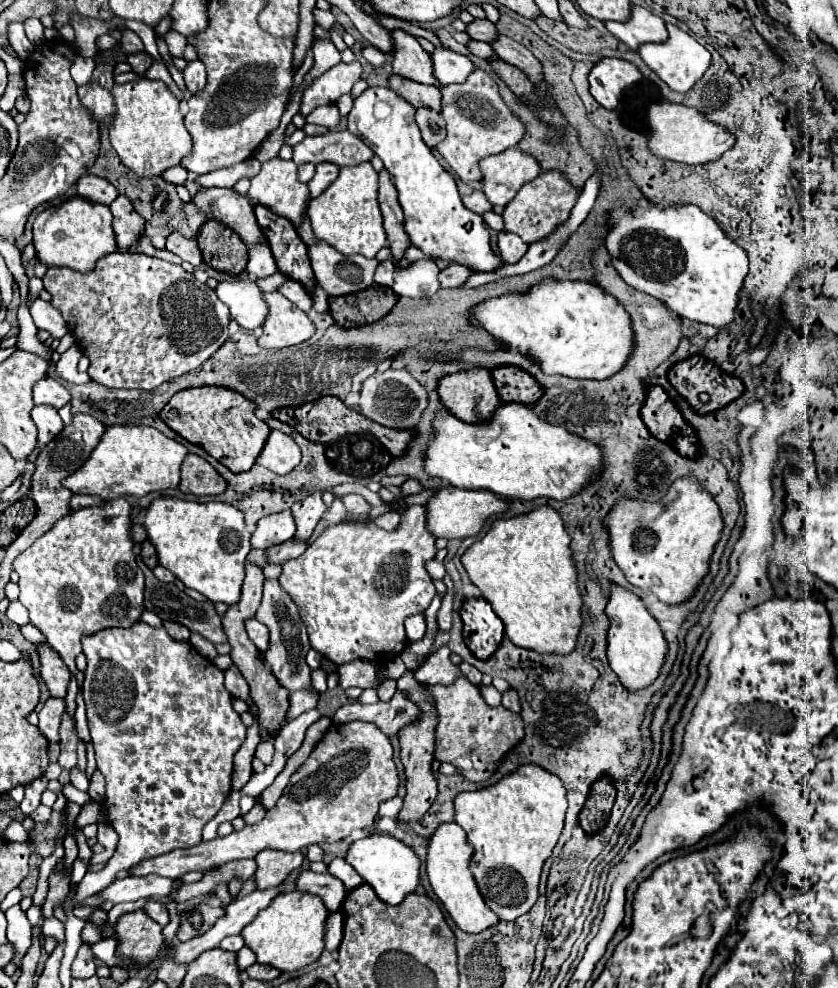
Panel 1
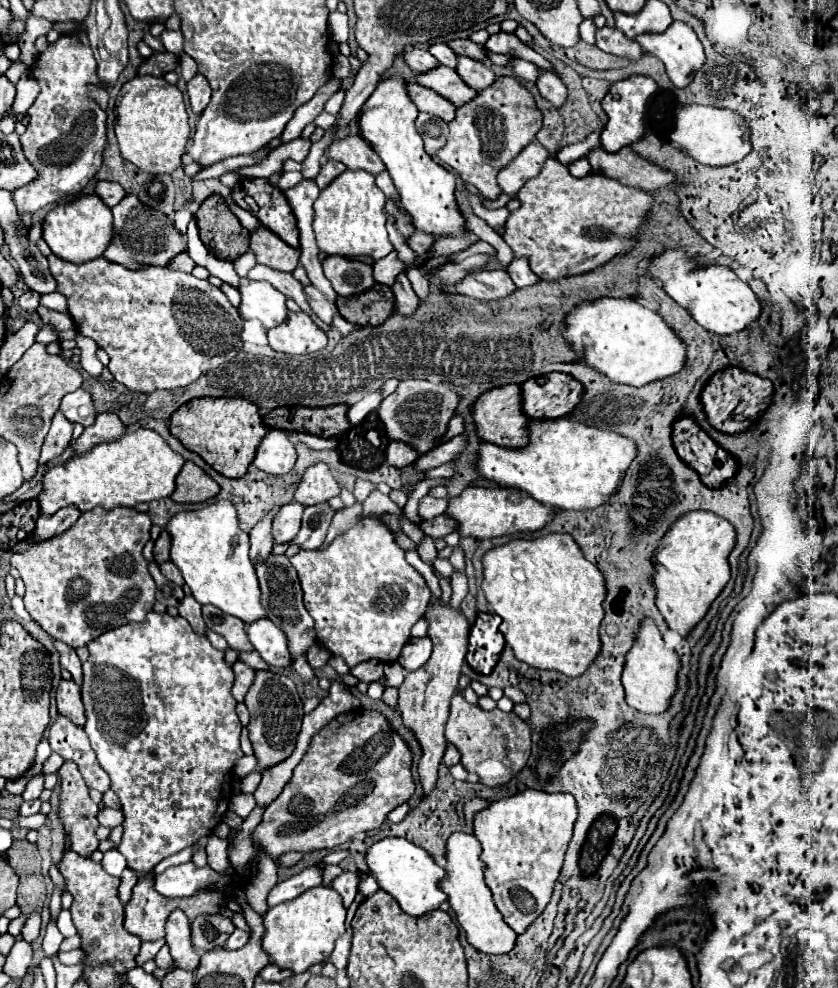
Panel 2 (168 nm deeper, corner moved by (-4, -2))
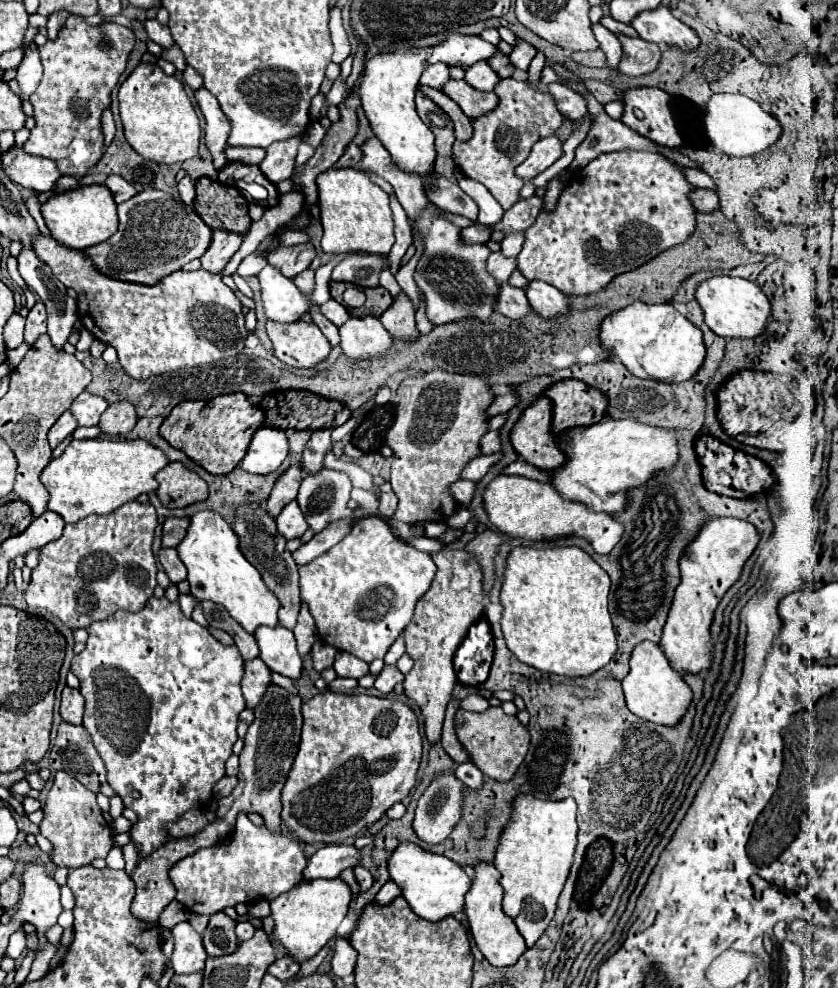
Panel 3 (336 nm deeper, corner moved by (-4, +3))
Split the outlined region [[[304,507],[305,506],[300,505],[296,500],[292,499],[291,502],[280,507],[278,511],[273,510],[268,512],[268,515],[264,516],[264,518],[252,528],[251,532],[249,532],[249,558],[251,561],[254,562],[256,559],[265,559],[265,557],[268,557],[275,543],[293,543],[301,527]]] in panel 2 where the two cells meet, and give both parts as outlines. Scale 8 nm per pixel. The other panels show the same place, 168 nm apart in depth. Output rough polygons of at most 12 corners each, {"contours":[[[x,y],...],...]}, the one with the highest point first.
{"contours":[[[292,499],[276,511],[274,543],[293,543],[304,507]],[[276,511],[249,532],[249,558],[265,559],[273,546]]]}

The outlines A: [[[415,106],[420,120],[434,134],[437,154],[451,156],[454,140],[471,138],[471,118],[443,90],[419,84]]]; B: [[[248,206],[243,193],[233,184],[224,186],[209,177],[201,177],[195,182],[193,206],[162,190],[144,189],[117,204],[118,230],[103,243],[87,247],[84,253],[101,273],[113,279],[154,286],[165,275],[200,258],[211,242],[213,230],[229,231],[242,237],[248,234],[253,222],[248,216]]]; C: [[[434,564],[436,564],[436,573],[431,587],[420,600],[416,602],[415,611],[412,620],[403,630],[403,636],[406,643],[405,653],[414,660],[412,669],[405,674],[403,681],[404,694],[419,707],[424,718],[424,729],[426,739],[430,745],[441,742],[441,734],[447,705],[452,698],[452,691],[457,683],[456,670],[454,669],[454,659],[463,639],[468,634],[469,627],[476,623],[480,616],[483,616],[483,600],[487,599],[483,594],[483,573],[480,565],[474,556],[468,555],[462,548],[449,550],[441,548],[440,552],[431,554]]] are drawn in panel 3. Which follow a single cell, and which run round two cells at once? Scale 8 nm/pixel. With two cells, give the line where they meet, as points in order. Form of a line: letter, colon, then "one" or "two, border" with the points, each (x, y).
A: two, border (417, 92), (430, 99), (451, 120), (456, 139)
B: two, border (193, 206), (193, 211), (213, 229)
C: one

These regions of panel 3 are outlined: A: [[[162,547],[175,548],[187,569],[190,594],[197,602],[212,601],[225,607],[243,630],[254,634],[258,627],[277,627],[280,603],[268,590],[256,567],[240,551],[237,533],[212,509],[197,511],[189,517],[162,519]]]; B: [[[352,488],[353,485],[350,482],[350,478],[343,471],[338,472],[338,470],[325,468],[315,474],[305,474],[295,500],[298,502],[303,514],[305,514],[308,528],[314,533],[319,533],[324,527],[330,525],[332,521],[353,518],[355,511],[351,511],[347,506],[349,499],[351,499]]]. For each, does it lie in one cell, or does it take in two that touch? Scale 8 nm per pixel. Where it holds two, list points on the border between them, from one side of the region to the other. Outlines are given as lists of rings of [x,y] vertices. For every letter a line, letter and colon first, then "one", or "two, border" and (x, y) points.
A: two, border (189, 518), (186, 533), (174, 547)
B: one

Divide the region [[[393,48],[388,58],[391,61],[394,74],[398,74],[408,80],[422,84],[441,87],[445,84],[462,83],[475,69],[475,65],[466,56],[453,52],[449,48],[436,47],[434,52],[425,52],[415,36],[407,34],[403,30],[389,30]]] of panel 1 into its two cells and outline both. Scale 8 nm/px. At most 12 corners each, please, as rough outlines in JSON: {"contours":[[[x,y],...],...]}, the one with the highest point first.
{"contours":[[[389,30],[394,74],[441,87],[415,36]],[[436,47],[429,58],[441,85],[462,83],[475,69],[466,56]]]}

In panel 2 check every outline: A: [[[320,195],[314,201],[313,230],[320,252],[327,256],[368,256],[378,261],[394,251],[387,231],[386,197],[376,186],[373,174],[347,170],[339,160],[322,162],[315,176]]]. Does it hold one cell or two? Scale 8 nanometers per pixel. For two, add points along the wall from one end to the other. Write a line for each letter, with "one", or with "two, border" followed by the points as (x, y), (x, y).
A: two, border (346, 170), (342, 171), (321, 189)

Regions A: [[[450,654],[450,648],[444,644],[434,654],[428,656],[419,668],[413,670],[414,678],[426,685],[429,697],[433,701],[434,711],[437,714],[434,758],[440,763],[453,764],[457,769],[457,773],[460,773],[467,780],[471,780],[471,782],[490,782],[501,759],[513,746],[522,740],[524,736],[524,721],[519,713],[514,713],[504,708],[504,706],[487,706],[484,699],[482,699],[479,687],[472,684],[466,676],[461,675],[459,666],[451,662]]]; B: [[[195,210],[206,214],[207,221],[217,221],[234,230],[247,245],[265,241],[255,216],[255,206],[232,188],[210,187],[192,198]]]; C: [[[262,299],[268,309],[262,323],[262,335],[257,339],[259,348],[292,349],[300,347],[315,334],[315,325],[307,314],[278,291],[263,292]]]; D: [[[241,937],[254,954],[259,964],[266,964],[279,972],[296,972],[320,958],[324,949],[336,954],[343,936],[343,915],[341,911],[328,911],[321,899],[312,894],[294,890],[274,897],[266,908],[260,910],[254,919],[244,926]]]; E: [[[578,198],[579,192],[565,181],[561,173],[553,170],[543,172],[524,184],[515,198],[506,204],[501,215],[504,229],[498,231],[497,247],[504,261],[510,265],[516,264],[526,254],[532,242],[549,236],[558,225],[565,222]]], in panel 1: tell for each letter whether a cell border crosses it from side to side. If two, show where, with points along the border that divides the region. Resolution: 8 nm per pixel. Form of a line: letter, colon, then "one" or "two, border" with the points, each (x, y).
A: two, border (461, 675), (453, 678), (446, 684), (431, 683), (426, 685)
B: one
C: one
D: two, border (329, 911), (324, 917), (322, 933), (325, 948)
E: two, border (504, 229), (513, 231), (528, 245)

